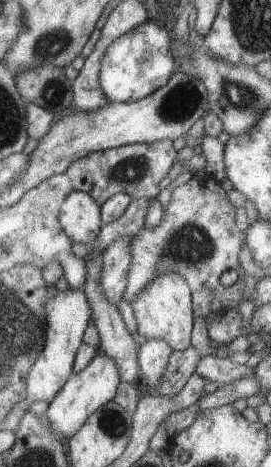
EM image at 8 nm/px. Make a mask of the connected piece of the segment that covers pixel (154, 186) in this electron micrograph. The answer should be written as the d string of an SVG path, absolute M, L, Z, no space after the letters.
M171 140L124 145L86 155L73 162L65 175L70 179L74 190L88 193L100 207L110 197L121 192L132 200L156 198L160 193L160 182L169 175L178 159L177 152Z

